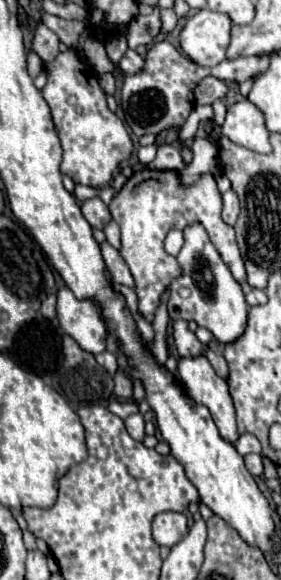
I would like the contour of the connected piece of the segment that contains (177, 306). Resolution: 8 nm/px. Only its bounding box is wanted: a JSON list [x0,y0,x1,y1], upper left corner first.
[168,225,248,345]

